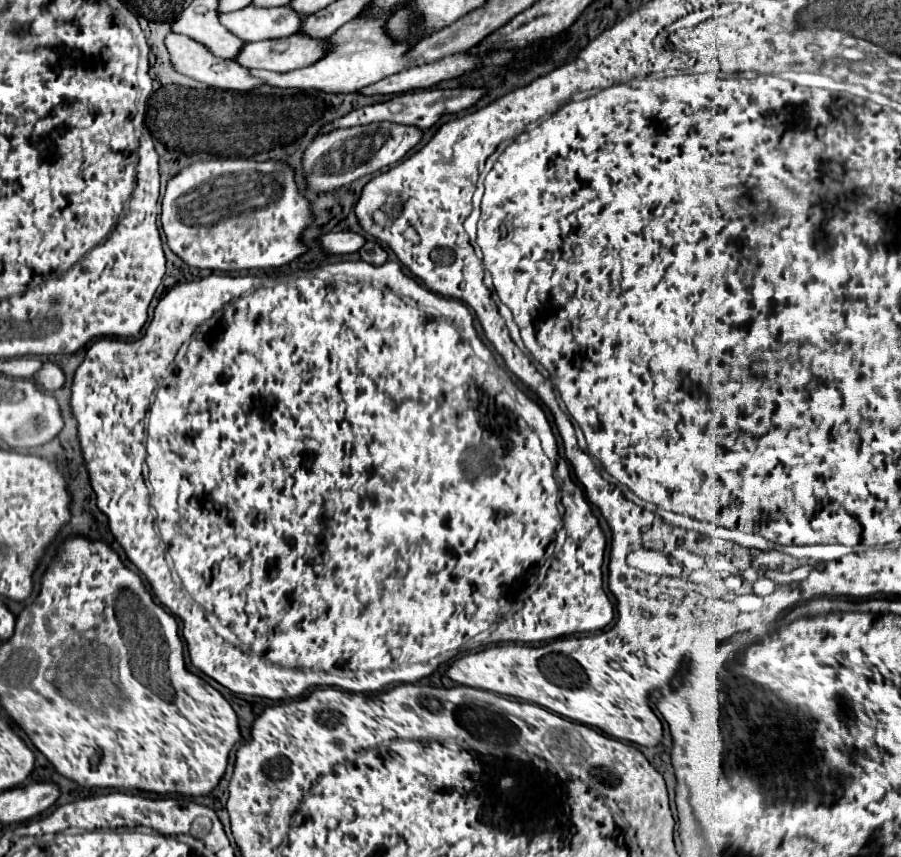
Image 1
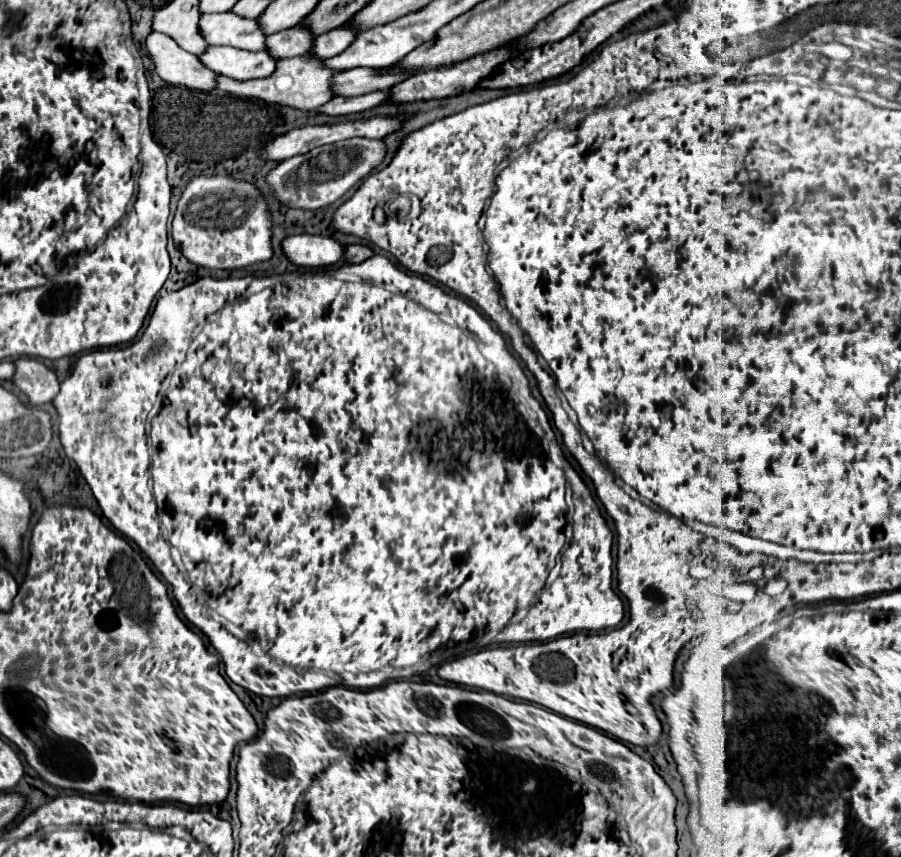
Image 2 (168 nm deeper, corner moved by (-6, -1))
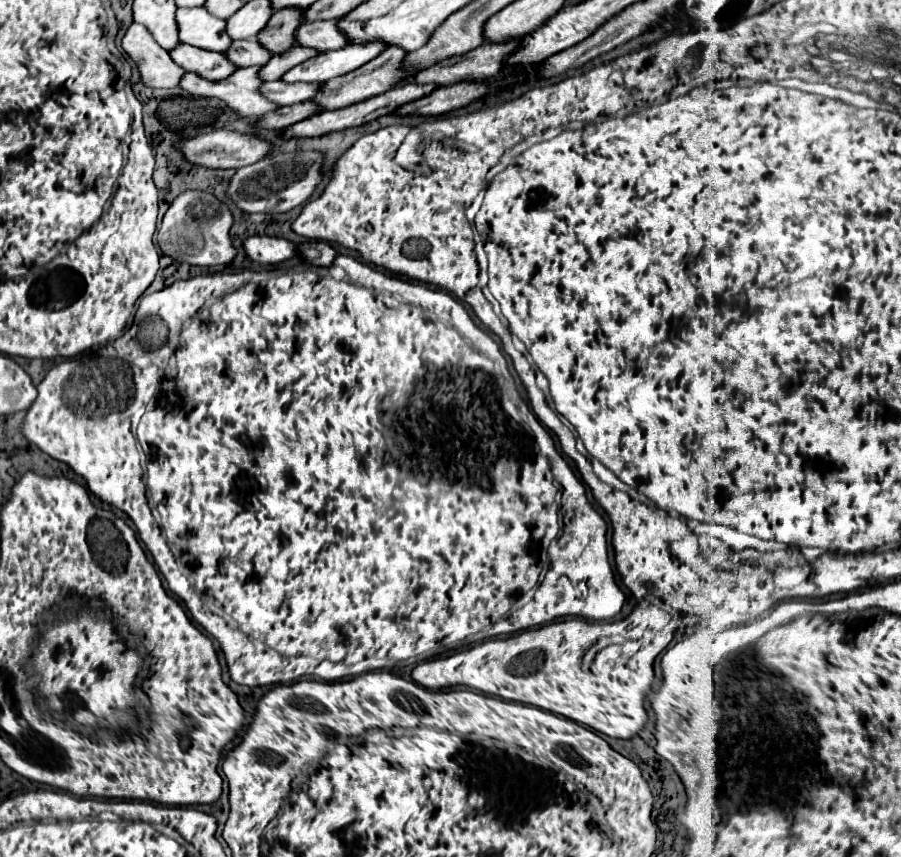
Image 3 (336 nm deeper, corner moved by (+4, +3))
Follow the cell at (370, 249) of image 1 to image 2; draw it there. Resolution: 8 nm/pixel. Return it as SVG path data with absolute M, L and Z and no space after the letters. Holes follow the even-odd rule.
M354 244L354 246L344 246L344 254L342 254L342 260L348 262L348 264L358 264L358 262L364 262L366 258L372 256L372 250L362 246L362 244Z

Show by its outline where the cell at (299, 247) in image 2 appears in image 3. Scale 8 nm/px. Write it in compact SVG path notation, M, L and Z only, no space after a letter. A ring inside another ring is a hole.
M250 236L244 248L248 258L258 264L280 264L298 254L298 244L276 236Z

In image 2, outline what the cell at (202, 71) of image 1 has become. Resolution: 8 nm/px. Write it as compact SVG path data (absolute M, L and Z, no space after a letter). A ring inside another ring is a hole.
M150 32L146 38L146 52L154 62L156 74L172 86L184 86L190 90L202 90L208 92L216 88L216 74L202 66L202 62L188 54L186 50L180 50L172 38L160 32Z

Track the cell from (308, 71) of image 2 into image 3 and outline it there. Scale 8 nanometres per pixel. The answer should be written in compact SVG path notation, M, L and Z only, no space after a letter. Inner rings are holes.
M248 66L242 70L238 68L232 76L220 82L210 82L188 72L182 76L180 88L190 96L216 96L240 116L262 116L280 106L274 106L274 102L266 100L266 96L260 92L264 82L258 78L258 70L258 66Z

